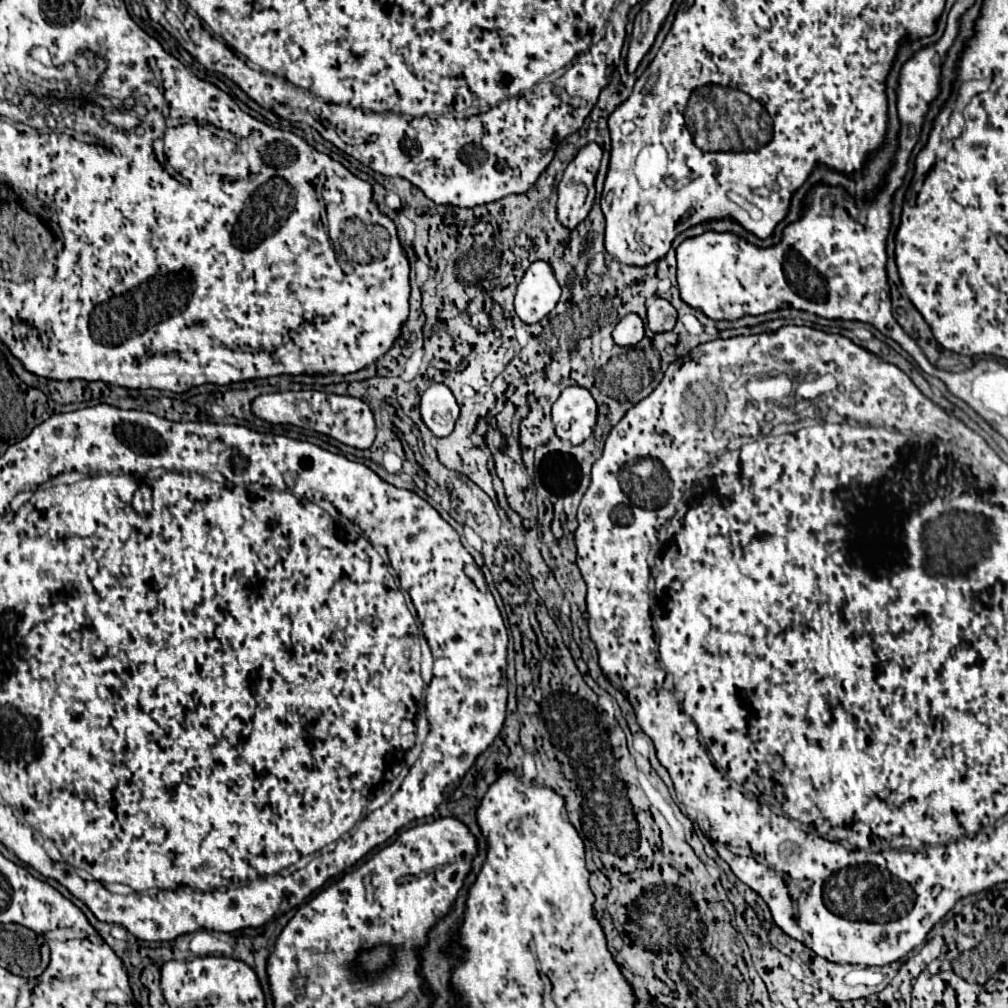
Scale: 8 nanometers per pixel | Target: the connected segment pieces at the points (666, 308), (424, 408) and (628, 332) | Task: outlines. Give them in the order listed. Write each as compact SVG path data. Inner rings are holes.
M651 299L647 303L647 325L653 333L667 333L677 323L675 307L665 299Z
M433 383L421 397L421 419L435 437L447 437L459 417L459 405L443 383Z
M631 313L631 315L625 315L617 327L613 329L613 341L619 345L619 347L633 347L637 345L641 339L643 339L643 321L639 319L639 315Z

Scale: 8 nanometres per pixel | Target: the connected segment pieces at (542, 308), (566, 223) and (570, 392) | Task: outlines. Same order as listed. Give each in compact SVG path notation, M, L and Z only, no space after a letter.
M535 261L517 287L515 311L523 323L539 323L555 309L555 305L559 303L559 295L561 289L553 277L551 265L545 261Z
M589 143L565 169L559 183L557 213L561 225L567 229L575 229L589 215L595 201L595 175L599 171L601 153L597 143Z
M567 387L553 405L553 425L559 439L581 445L591 437L597 421L597 403L583 387Z

